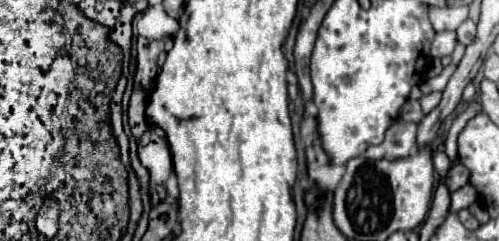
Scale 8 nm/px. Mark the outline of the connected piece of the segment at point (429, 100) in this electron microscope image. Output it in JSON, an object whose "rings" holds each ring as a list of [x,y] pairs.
{"rings":[[[432,92],[428,95],[421,97],[421,109],[425,111],[425,113],[429,113],[429,111],[433,111],[437,105],[439,105],[439,101],[441,101],[442,93],[441,92]]]}

